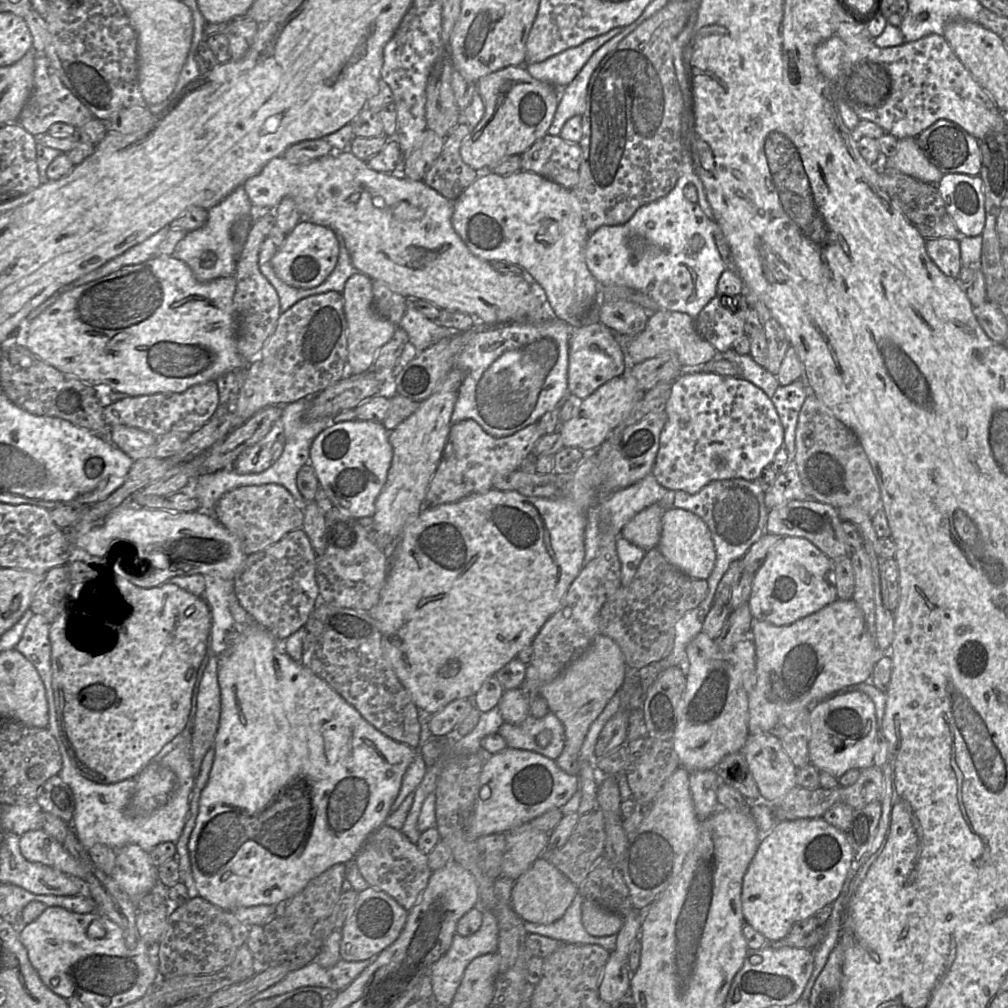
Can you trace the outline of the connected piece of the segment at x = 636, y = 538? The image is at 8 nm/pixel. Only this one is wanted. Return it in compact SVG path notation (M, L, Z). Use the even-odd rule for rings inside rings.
M653 504L633 517L622 529L620 536L645 552L656 549L661 536L663 507Z

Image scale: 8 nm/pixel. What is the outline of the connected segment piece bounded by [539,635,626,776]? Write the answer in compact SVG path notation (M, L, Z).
M597 635L591 646L553 681L542 686L542 696L552 712L563 724L564 748L556 764L569 775L578 776L579 754L591 724L604 710L624 682L626 662L617 643L608 636Z

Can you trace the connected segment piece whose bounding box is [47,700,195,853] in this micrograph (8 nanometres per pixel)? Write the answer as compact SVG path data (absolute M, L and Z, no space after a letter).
M48 701L48 714L50 726L48 730L56 739L62 757L60 778L71 788L75 799L75 809L71 827L77 834L82 846L89 850L96 844L105 844L113 849L128 845L139 845L150 853L162 842L177 842L185 826L187 813L190 809L190 796L195 784L195 772L192 765L190 716L184 730L167 744L170 752L159 762L171 769L175 774L175 785L167 802L147 816L137 817L128 811L130 800L134 794L135 779L128 778L116 783L101 784L86 778L70 757L69 752L61 738L57 723L55 703Z

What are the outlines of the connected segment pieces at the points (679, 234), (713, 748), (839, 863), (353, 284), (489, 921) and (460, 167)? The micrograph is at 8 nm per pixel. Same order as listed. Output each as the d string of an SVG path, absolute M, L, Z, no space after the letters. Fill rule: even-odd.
M685 185L683 187L675 186L666 196L640 207L625 224L599 227L589 236L585 250L585 259L588 269L600 286L618 285L635 289L649 296L660 310L682 312L696 319L701 310L717 295L718 280L726 270L726 265L714 240L711 219L705 214L697 202L692 203L685 198L683 192L684 187Z
M700 632L686 647L686 655L688 657L688 669L686 673L686 686L682 699L678 706L677 722L673 738L671 740L674 751L676 752L680 767L685 768L689 774L693 771L703 771L715 769L718 763L728 754L741 752L741 749L746 743L748 737L748 721L749 707L748 697L755 685L755 644L752 633L747 633L744 640L738 642L730 651L721 651L716 642L709 638L704 632Z
M823 817L796 819L792 821L777 821L773 828L761 838L757 851L743 877L741 904L745 923L751 925L756 931L761 933L768 940L768 942L777 942L781 939L784 939L795 923L814 916L815 913L825 905L832 905L832 903L838 898L839 894L841 893L843 884L848 874L851 872L852 866L853 851L845 833L830 825L823 819Z
M355 273L346 282L342 293L344 314L347 320L347 361L346 374L362 374L372 368L379 349L393 337L396 326L379 316L373 307L372 280L363 273Z
M483 910L480 928L470 936L455 933L448 951L430 966L428 975L432 981L433 1000L438 1004L450 1007L469 963L478 956L497 952L497 949L498 922L496 915L492 910Z
M460 122L445 138L439 157L423 180L429 187L451 201L456 201L480 174L468 166L460 155L461 144L471 132L465 122Z

